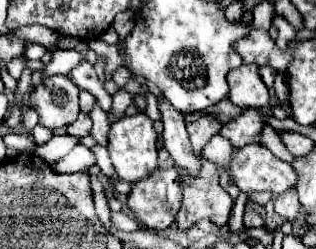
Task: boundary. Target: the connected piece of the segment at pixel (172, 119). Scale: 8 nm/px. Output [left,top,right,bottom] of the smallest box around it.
[158,97,200,177]

